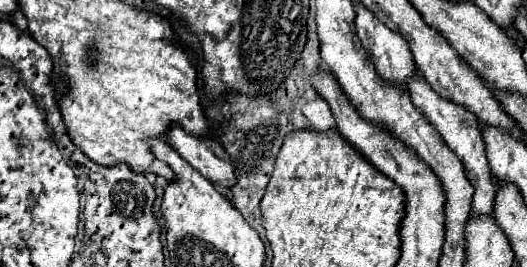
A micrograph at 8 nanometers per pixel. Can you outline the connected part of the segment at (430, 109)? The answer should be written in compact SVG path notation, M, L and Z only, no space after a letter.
M412 77L408 83L408 91L410 91L412 103L420 109L420 113L424 113L428 123L440 133L440 137L444 139L448 149L462 161L464 173L466 173L470 185L474 187L472 215L492 215L494 213L494 199L496 199L496 185L492 181L490 165L486 159L486 145L484 145L482 131L480 131L476 117L472 117L472 113L468 113L468 109L462 109L460 105L454 105L452 101L438 97L422 77Z

